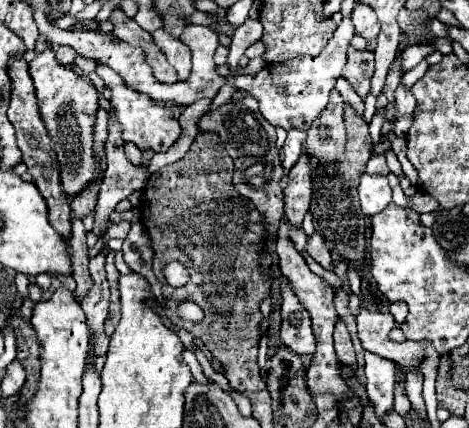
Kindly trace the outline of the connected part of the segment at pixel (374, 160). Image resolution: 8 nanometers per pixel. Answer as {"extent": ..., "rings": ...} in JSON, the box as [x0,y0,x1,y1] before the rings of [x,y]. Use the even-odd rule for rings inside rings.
{"extent":[366,154,390,176],"rings":[[[382,154],[382,156],[372,156],[372,158],[368,160],[366,172],[368,172],[368,174],[384,174],[384,176],[386,176],[390,170],[388,170],[388,166],[386,166],[384,154]]]}

